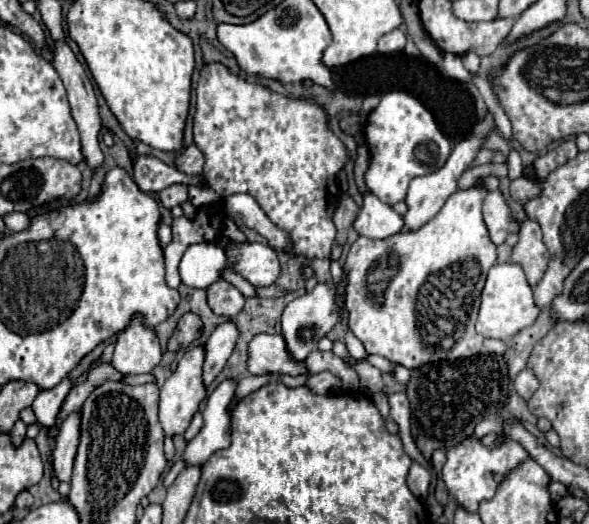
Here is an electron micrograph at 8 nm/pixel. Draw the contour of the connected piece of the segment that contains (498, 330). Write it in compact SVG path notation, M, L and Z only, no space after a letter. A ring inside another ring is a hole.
M495 263L489 269L485 289L481 293L481 309L479 309L479 319L477 319L477 331L483 337L493 337L493 339L511 339L515 333L521 329L529 327L537 317L541 309L535 303L533 289L527 283L527 277L517 263Z

